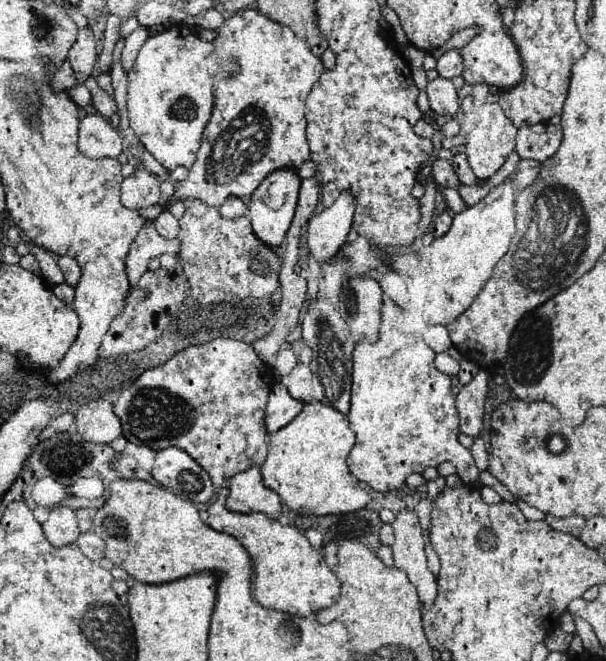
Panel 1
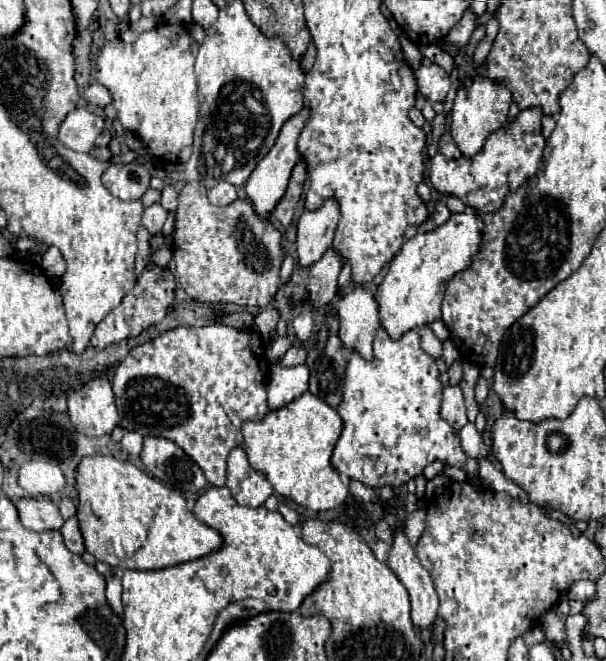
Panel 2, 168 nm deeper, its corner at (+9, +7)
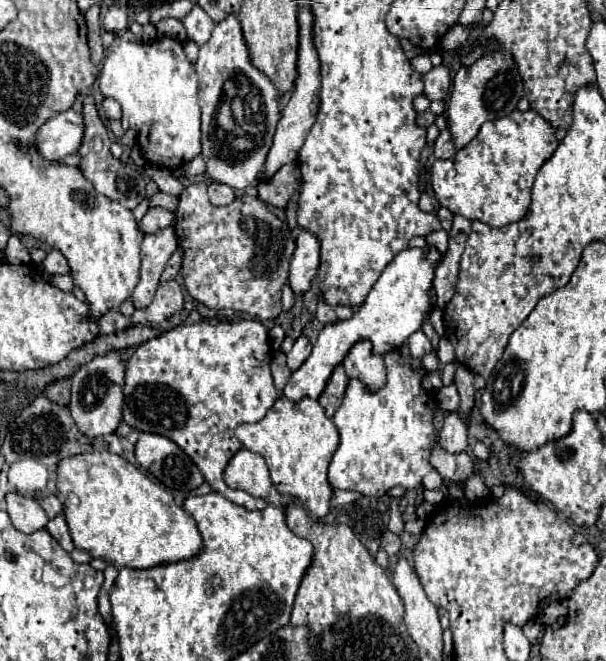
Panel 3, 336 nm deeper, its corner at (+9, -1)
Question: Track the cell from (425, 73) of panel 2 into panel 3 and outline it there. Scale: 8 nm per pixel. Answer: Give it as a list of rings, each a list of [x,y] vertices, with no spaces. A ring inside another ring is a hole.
[[[436,66],[424,74],[424,94],[428,100],[444,100],[450,90],[450,72],[446,66]]]

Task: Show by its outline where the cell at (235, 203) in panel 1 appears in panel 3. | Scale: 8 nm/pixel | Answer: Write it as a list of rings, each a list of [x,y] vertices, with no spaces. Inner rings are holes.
[[[212,182],[208,186],[208,196],[210,196],[210,202],[214,206],[226,206],[236,198],[234,190],[230,186],[226,186],[226,184],[220,184],[220,182]]]

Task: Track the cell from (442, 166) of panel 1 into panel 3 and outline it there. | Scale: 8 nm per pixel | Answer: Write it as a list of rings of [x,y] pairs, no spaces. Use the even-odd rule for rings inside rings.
[[[510,112],[500,120],[484,122],[478,136],[456,152],[454,158],[436,160],[430,170],[436,200],[452,214],[480,220],[490,226],[506,226],[524,218],[530,206],[530,190],[540,166],[558,148],[554,126],[538,112]]]

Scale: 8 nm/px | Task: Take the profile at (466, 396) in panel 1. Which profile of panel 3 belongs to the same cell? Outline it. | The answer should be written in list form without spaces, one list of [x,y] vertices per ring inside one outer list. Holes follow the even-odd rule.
[[[456,412],[448,414],[444,418],[444,428],[440,432],[440,446],[450,454],[458,454],[458,452],[466,450],[466,446],[468,446],[466,424],[462,422],[462,418]]]

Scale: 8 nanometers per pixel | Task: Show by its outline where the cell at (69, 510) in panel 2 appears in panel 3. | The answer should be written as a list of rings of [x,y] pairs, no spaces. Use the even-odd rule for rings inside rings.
[[[46,494],[46,496],[40,496],[36,500],[44,508],[44,512],[46,512],[48,518],[54,518],[56,514],[60,514],[64,510],[64,504],[62,504],[62,500],[56,494]]]

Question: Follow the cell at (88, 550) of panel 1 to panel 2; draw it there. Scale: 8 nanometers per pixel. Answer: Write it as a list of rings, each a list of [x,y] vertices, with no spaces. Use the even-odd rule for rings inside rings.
[[[68,518],[68,520],[64,522],[64,526],[62,526],[60,532],[62,532],[64,544],[66,544],[66,548],[68,548],[70,552],[74,552],[74,554],[84,554],[84,552],[86,552],[78,518]]]

